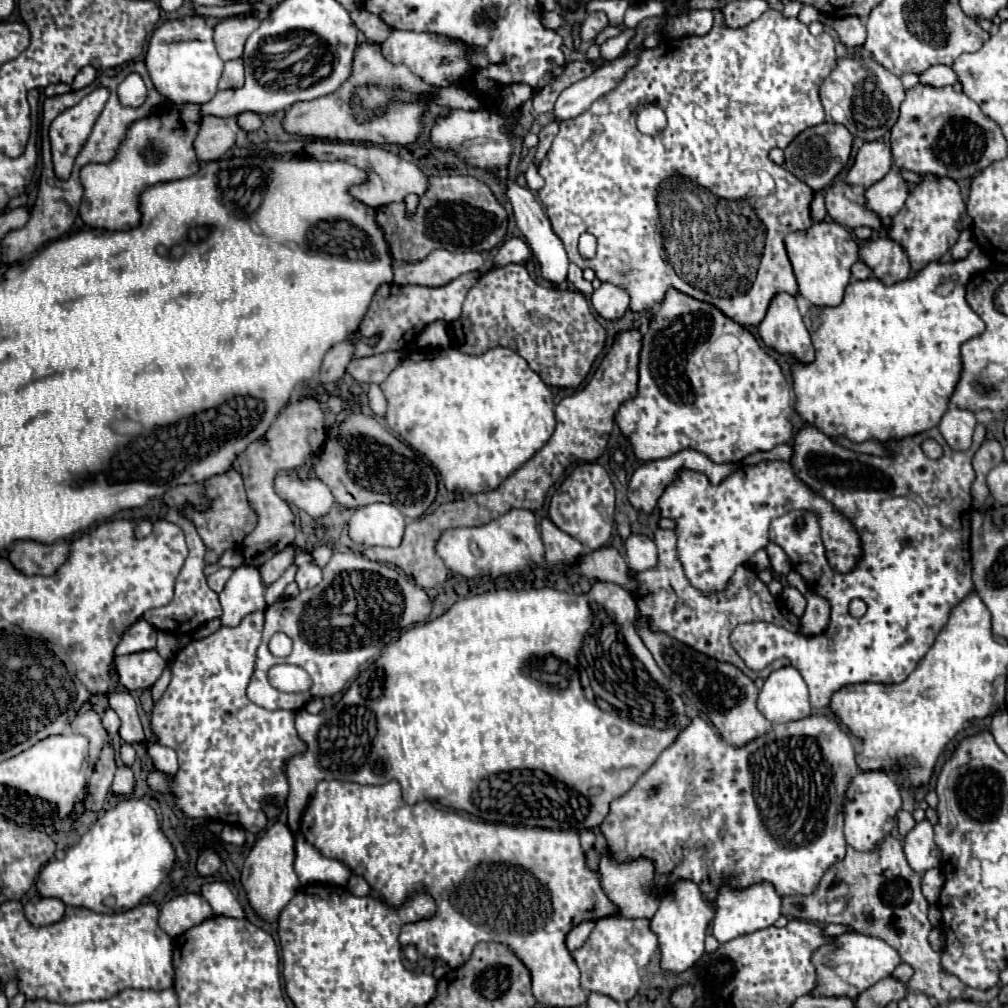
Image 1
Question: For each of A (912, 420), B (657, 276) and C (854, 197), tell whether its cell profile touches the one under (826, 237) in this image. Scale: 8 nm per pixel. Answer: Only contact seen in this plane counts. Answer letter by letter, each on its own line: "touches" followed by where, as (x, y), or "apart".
A: touches (834, 305)
B: touches (789, 258)
C: touches (841, 224)

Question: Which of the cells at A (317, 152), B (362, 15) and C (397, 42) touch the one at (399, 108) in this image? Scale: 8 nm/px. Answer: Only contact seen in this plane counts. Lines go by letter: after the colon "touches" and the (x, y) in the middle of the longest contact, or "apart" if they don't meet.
A: touches (349, 141)
B: touches (374, 42)
C: touches (407, 67)

